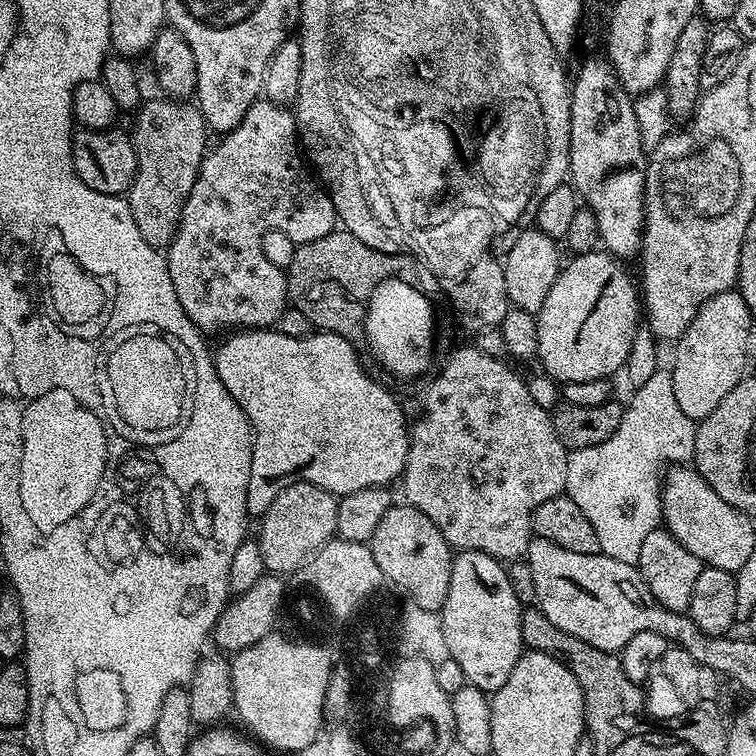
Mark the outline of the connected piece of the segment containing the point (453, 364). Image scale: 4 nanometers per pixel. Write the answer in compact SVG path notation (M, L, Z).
M475 346L460 348L457 352L452 352L448 356L448 361L440 368L440 373L432 380L432 385L428 388L428 393L424 396L424 413L417 418L416 424L411 425L408 437L408 457L404 463L402 481L404 480L403 499L411 504L413 508L422 510L434 526L446 538L446 542L456 550L465 552L481 552L490 554L501 562L511 562L519 560L527 553L528 544L533 540L532 512L542 502L550 498L561 495L566 489L566 466L568 465L569 449L558 442L558 434L554 434L554 426L549 409L543 408L538 401L532 397L530 389L524 385L524 380L516 372L511 372L507 368L505 361L498 357L491 357Z

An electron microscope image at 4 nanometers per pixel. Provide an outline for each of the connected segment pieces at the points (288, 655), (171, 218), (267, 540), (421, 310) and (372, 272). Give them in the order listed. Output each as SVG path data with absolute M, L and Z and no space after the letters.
M273 630L266 638L258 638L254 646L246 646L246 650L235 653L231 657L232 685L234 686L235 715L245 724L247 731L265 749L276 752L300 752L316 740L320 732L320 723L325 723L324 703L328 697L328 683L332 672L328 669L328 660L324 660L324 652L316 652L316 648L300 648L300 644L288 644L288 640L276 640Z
M145 99L134 116L136 129L131 129L130 135L136 147L136 177L126 199L142 238L146 238L150 246L164 250L172 243L182 206L186 206L186 198L190 198L190 190L198 178L210 129L195 103L159 99Z
M293 482L274 498L260 524L258 543L262 562L272 574L291 574L300 571L322 545L336 536L338 522L337 497L313 484Z
M384 284L372 302L372 316L370 316L370 338L374 342L376 353L373 354L375 361L379 361L390 373L402 378L412 378L422 373L428 366L428 354L432 344L432 337L435 337L436 330L430 326L430 310L429 304L426 304L416 292L412 292L410 288L402 286L396 288L396 284Z
M337 230L326 234L326 238L318 238L309 244L297 247L293 260L286 269L288 297L291 307L302 310L312 324L313 329L333 332L352 341L360 336L360 304L364 304L364 296L368 296L368 288L384 276L384 272L392 272L392 268L400 268L403 255L383 252L376 256L378 250L368 252L370 246L366 242L358 242L354 234Z

